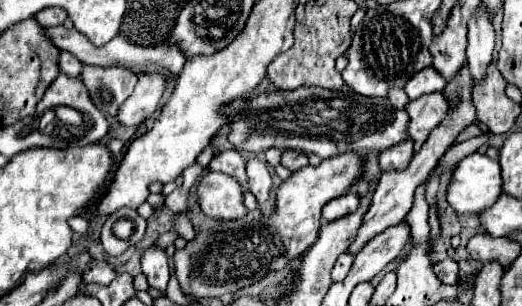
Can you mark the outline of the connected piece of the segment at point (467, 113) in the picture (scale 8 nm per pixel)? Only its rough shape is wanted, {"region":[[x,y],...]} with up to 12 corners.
{"region":[[468,66],[448,82],[456,110],[434,128],[404,172],[382,172],[352,256],[412,208],[416,186],[474,122]]}

